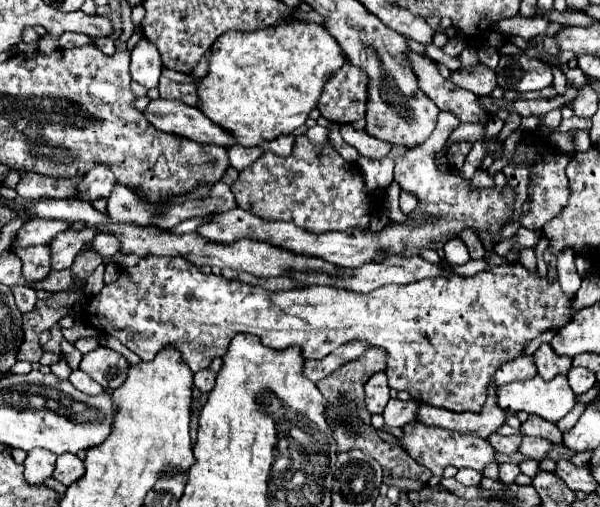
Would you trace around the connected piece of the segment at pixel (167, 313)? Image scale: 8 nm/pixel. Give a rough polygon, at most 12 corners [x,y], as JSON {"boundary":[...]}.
{"boundary":[[144,257],[84,319],[196,373],[236,333],[478,413],[504,359],[572,319],[520,263],[370,293]]}

